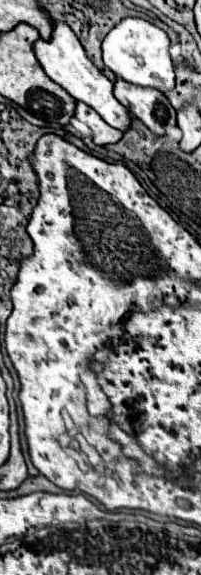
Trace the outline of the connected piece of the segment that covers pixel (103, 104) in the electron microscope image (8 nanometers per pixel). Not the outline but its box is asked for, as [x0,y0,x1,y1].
[34,21,132,131]

